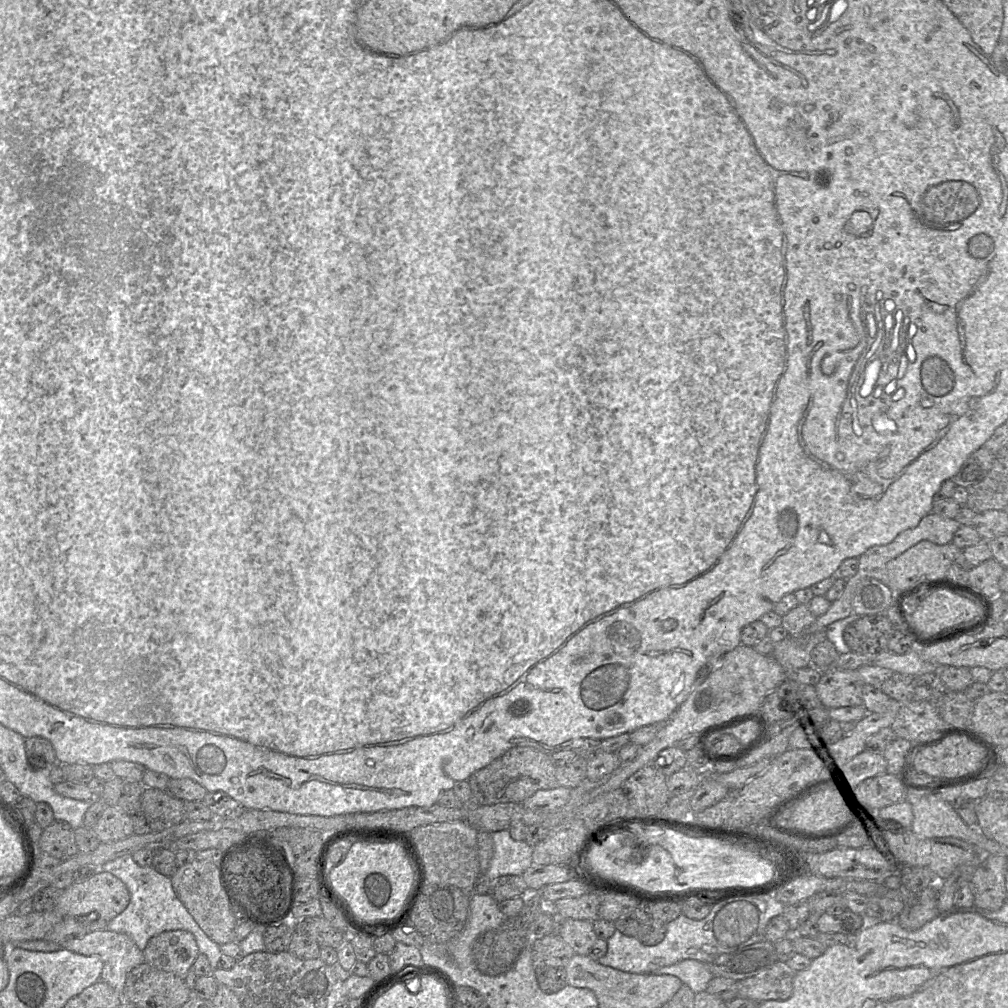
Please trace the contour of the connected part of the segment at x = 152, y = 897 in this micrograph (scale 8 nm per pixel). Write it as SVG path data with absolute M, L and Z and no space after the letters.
M132 854L120 856L104 863L100 870L109 872L119 878L127 887L130 901L127 907L110 920L106 929L128 935L142 951L148 941L165 931L185 930L190 932L197 943L200 954L205 955L212 971L217 968L221 956L220 945L212 941L199 927L188 910L176 896L171 877L164 876L152 866L141 866L135 862Z

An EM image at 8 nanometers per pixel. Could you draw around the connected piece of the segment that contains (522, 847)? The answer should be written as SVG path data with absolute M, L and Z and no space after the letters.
M509 830L492 833L493 856L484 873L489 879L496 880L504 875L519 875L532 864L533 847L525 841L514 840Z

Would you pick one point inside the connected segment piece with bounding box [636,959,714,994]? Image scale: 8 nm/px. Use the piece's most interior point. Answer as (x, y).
(695, 974)

